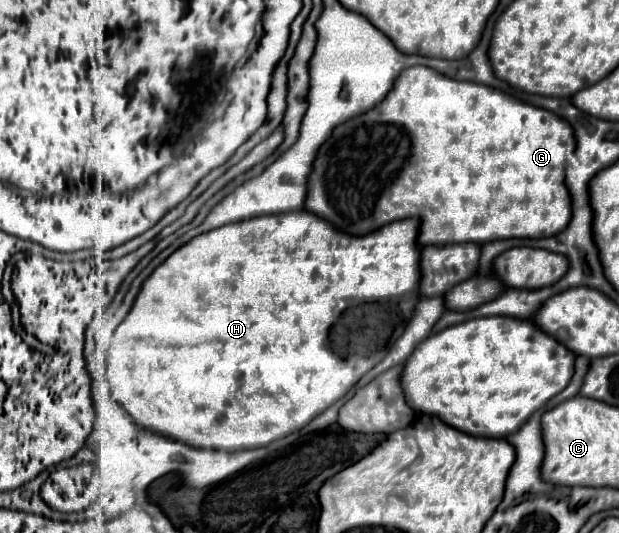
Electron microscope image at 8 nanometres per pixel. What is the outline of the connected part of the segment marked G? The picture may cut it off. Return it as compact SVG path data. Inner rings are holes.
M413 66L405 68L401 76L397 76L397 84L389 90L389 96L377 108L371 108L369 112L363 112L361 116L355 116L343 124L339 124L329 140L321 144L317 150L313 170L307 180L307 196L305 196L305 210L311 214L331 222L337 230L353 234L353 236L363 236L369 234L385 224L391 224L395 220L403 218L417 218L421 220L421 238L417 240L419 246L427 244L465 244L465 242L493 242L493 240L507 240L507 238L545 238L545 236L555 236L569 224L569 190L565 188L565 160L567 156L575 150L573 142L573 130L571 126L563 120L557 118L549 110L535 108L531 104L525 104L501 90L475 84L475 82L459 82L451 80L443 74L437 74L435 70L427 66Z

